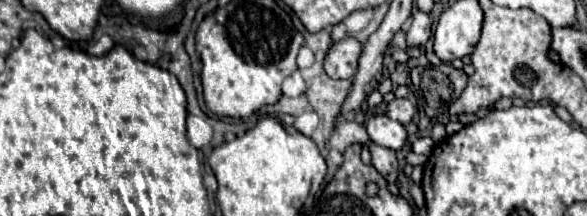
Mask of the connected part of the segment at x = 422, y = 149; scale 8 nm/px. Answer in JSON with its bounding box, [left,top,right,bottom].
[411,137,435,156]

